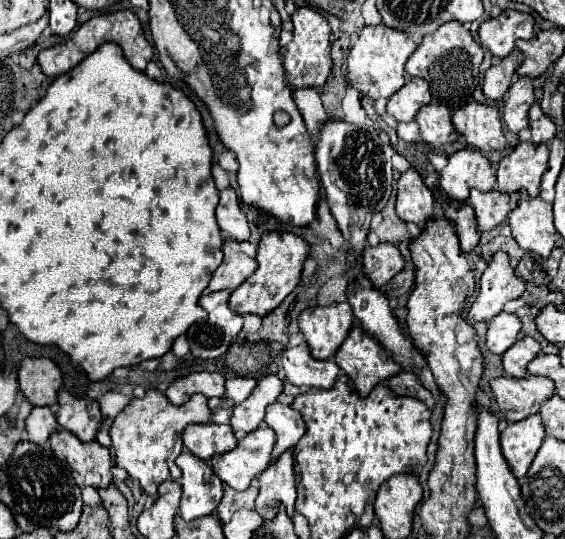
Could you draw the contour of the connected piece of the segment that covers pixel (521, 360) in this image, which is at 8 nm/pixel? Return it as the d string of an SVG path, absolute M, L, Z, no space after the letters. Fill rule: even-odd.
M531 336L519 338L511 350L503 354L503 368L507 376L525 378L527 376L527 364L541 352L541 346Z

